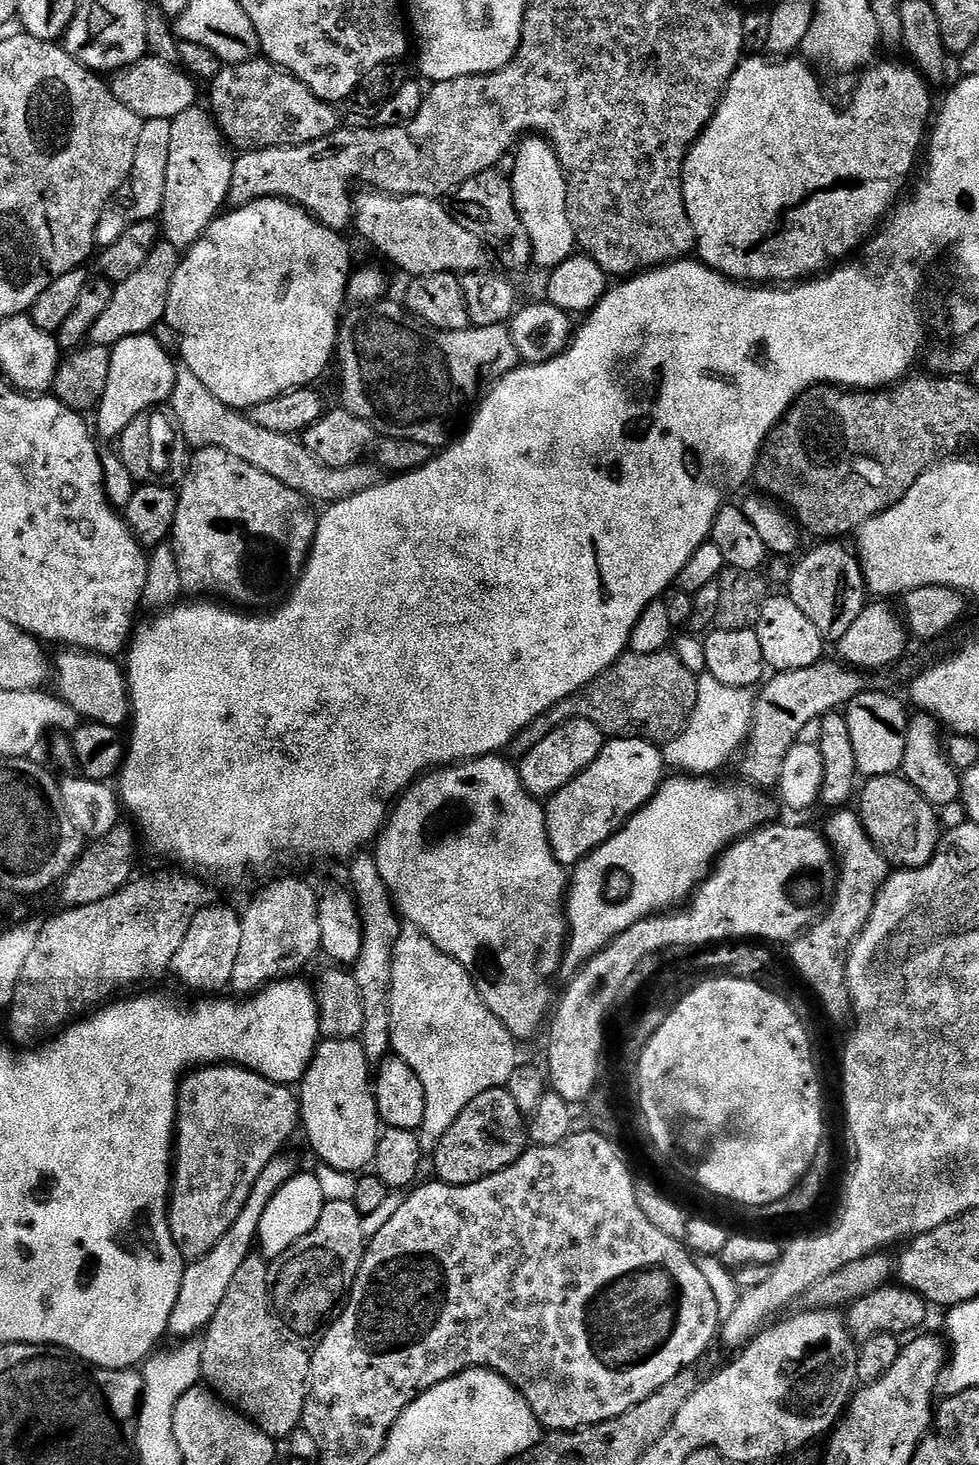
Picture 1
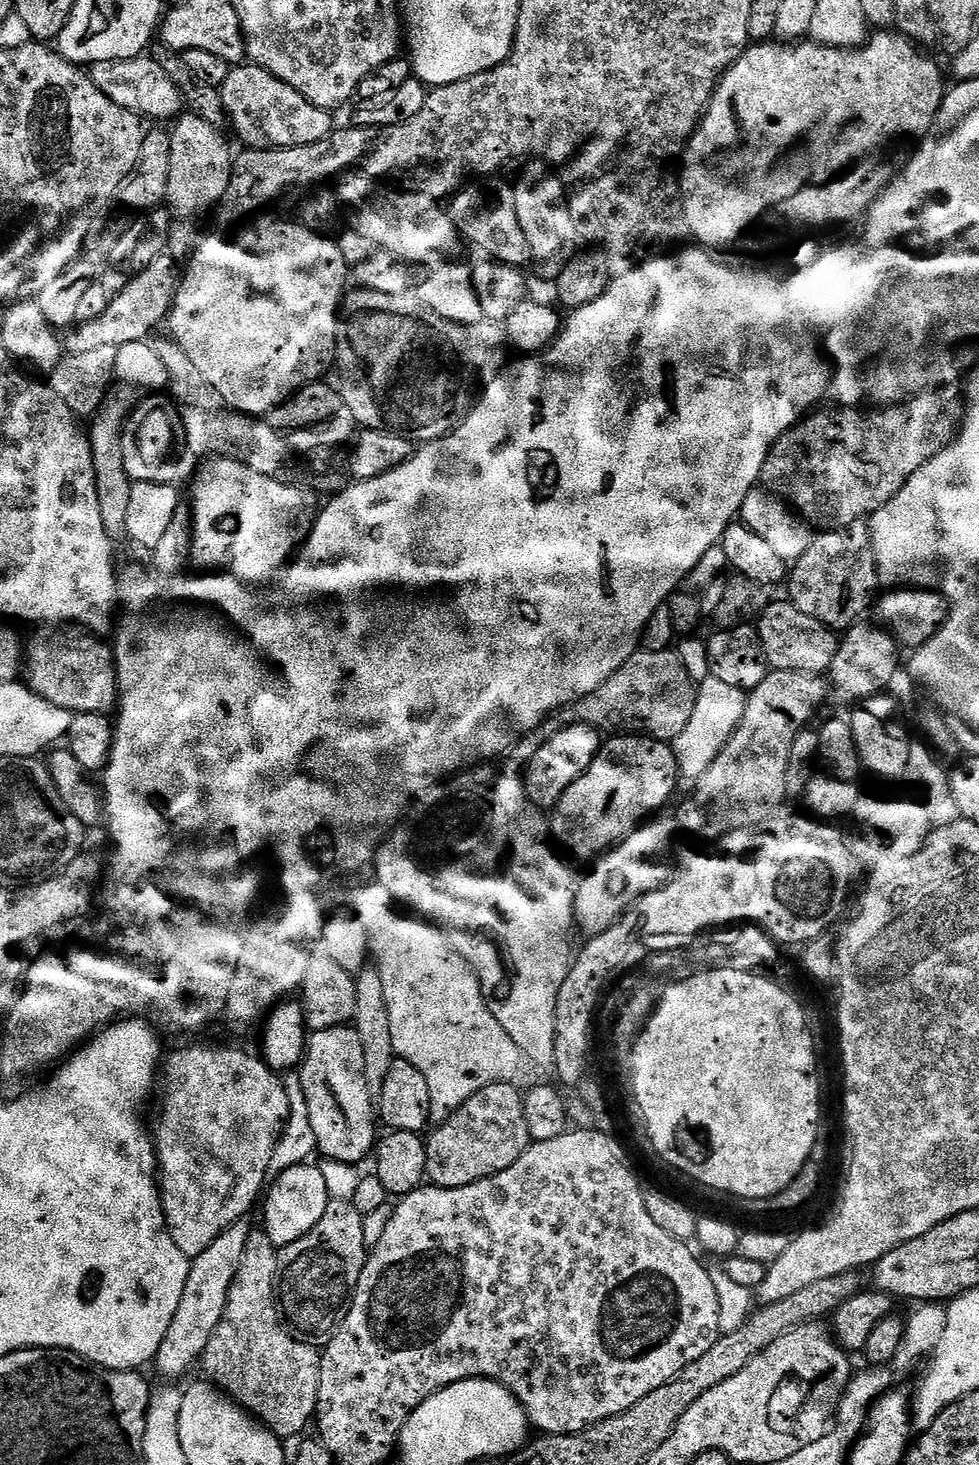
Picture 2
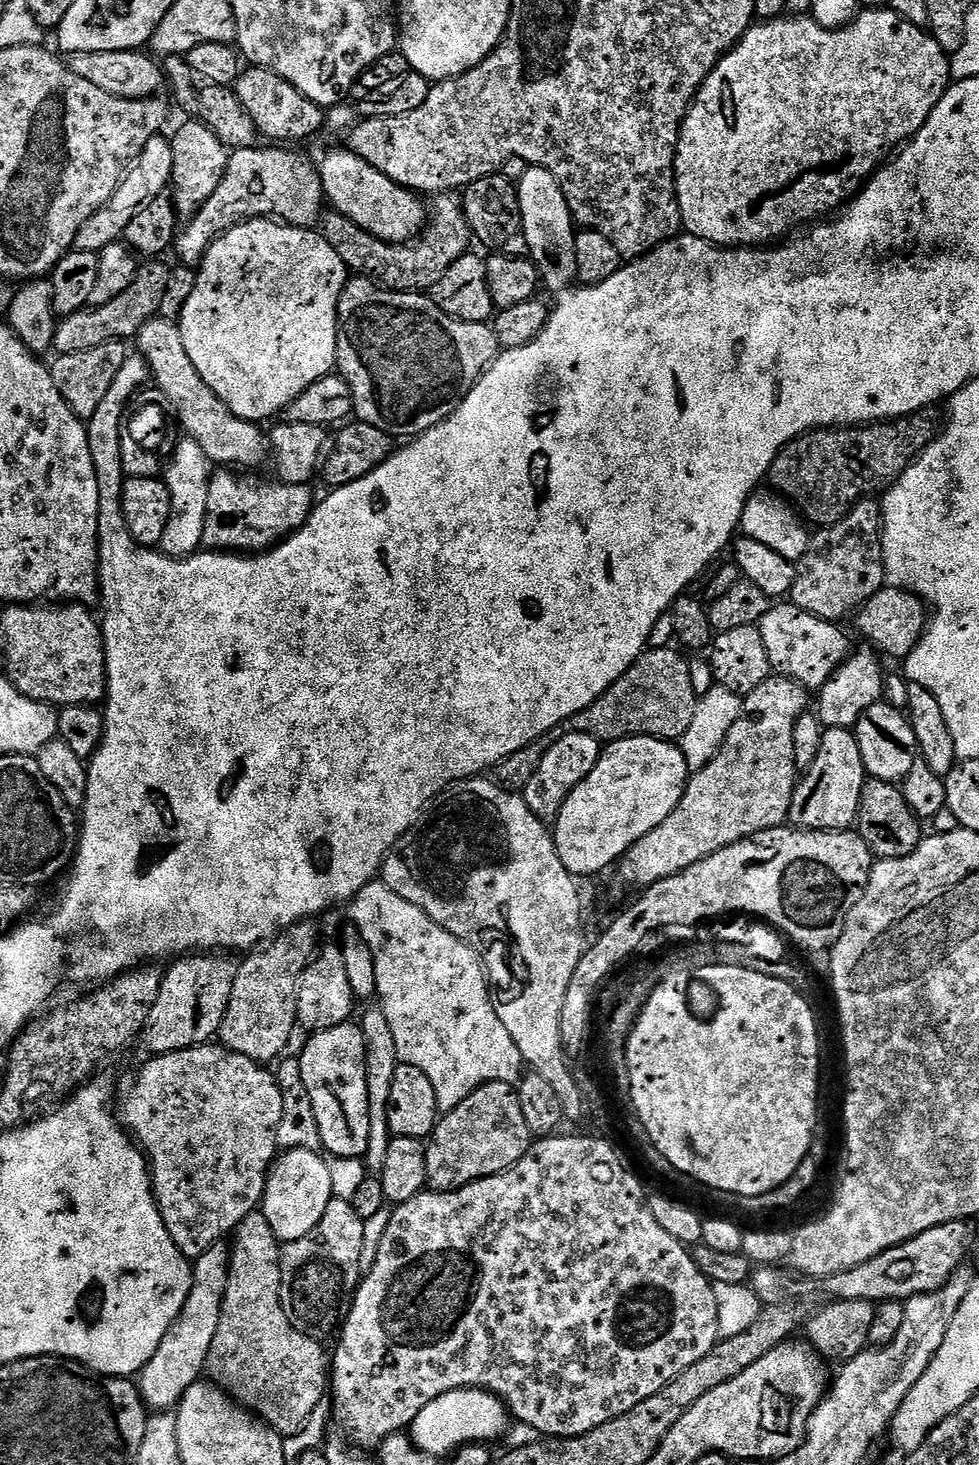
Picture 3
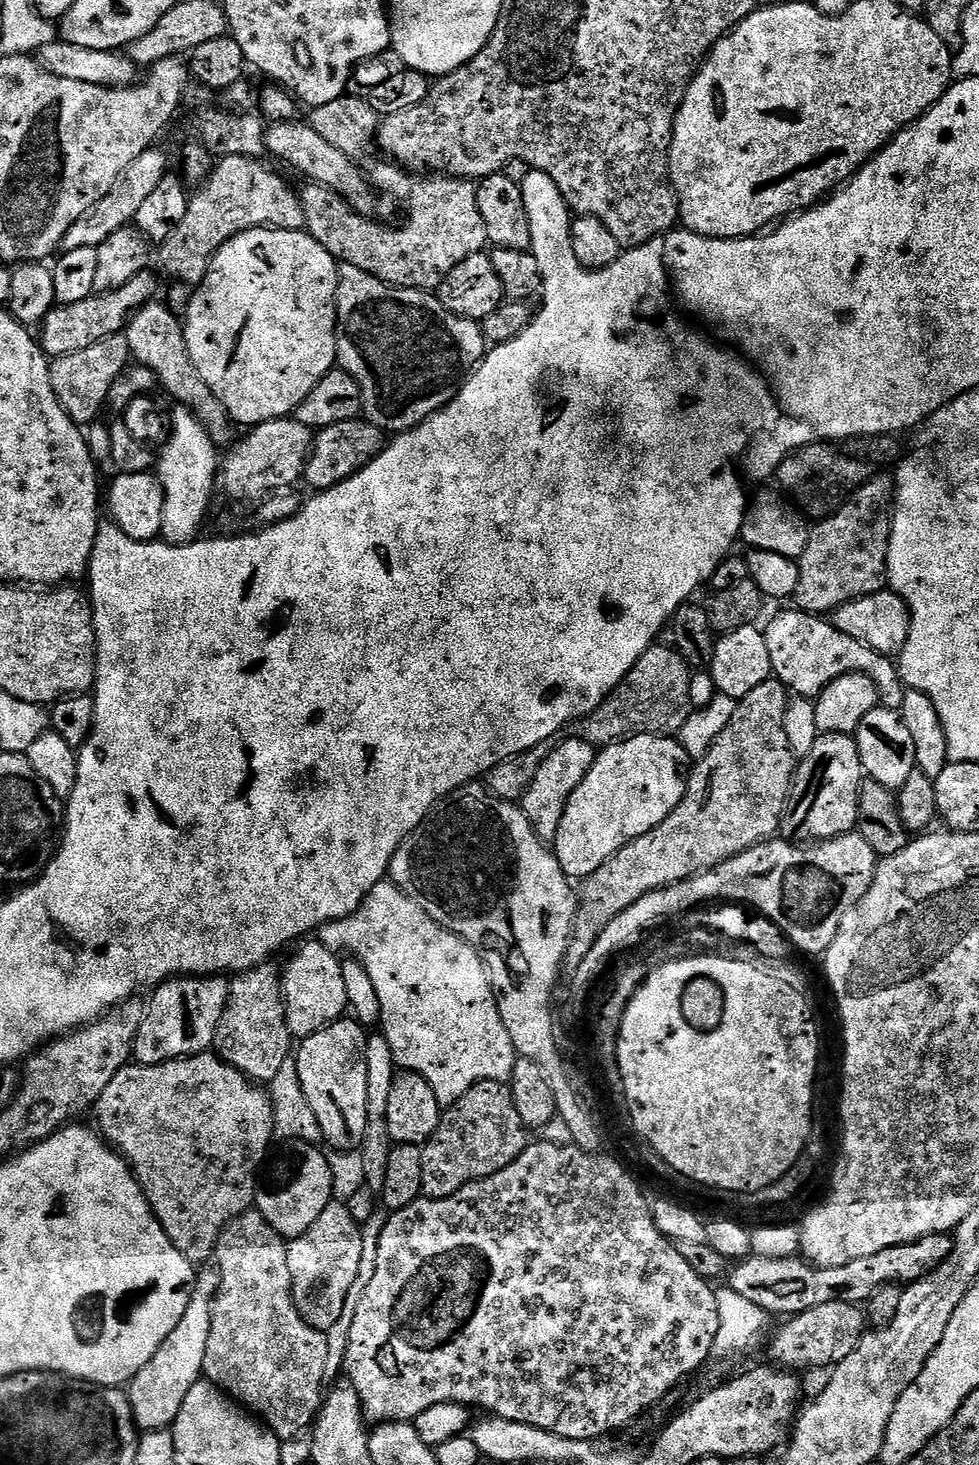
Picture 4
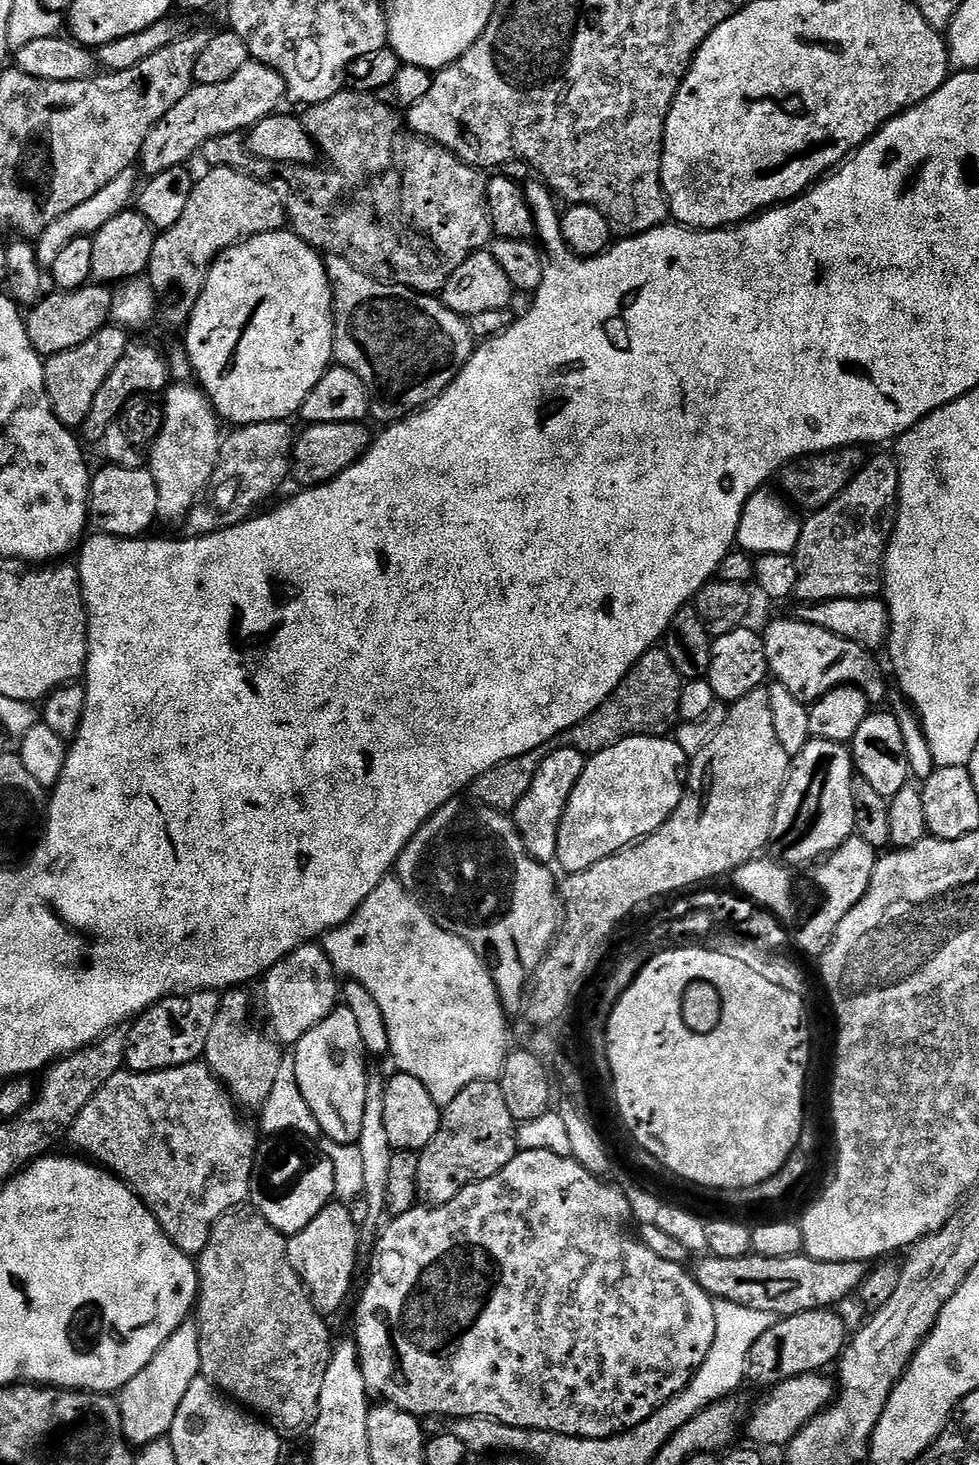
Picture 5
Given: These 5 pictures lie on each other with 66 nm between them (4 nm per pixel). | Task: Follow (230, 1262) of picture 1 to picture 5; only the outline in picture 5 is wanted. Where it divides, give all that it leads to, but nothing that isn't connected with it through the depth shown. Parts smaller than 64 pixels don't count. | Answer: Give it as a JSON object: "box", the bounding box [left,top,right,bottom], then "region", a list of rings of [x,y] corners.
{"box":[119,1319,201,1446],"region":[[[195,1319],[185,1320],[170,1338],[134,1374],[134,1378],[119,1393],[120,1413],[122,1414],[122,1430],[124,1437],[133,1446],[152,1444],[155,1440],[165,1439],[174,1426],[174,1414],[178,1414],[178,1406],[182,1406],[182,1398],[186,1398],[186,1390],[190,1390],[190,1382],[201,1375],[200,1371],[200,1325]]]}

